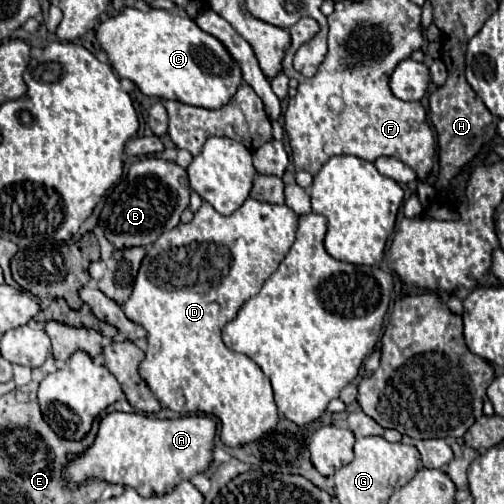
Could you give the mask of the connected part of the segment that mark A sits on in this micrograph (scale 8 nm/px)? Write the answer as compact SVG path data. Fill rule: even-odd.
M111 413L101 419L95 443L83 455L69 455L65 477L71 487L87 479L101 479L133 487L143 497L165 495L179 481L207 471L213 461L215 433L217 425L207 415L151 419L139 413Z

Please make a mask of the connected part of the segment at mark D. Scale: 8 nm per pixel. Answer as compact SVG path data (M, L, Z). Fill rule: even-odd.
M249 197L235 213L225 217L217 213L211 203L203 201L191 223L179 223L175 229L163 233L155 245L147 247L133 293L123 305L125 315L147 331L149 349L139 365L139 373L155 397L175 413L201 411L221 419L221 441L227 447L257 441L275 429L279 421L269 379L247 355L225 347L221 341L221 329L235 317L247 299L259 293L265 283L265 273L271 277L279 267L295 241L295 233L297 213L287 205L273 205Z

